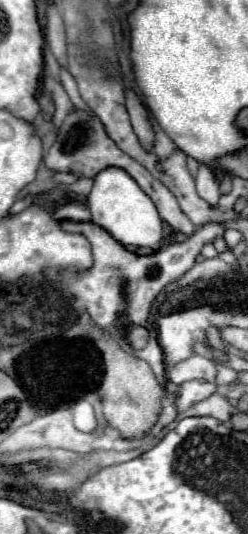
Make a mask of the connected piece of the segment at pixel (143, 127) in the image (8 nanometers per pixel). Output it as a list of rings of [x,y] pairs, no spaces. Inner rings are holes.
[[[126,87],[126,109],[128,109],[130,121],[132,121],[134,133],[138,135],[138,141],[142,143],[142,147],[146,151],[152,151],[154,149],[154,129],[150,125],[148,111],[146,111],[142,101],[138,99],[138,95],[130,87]]]

